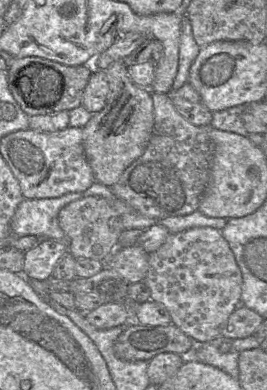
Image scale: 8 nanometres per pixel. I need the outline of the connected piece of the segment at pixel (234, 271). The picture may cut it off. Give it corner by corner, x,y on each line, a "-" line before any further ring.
210,227
171,233
156,251
149,254
148,271
143,282
150,290
150,300
165,306
171,323
189,336
195,345
219,337
229,316
241,305
241,270
221,231

